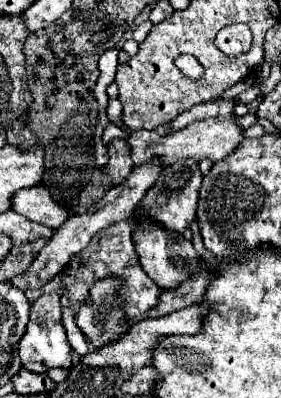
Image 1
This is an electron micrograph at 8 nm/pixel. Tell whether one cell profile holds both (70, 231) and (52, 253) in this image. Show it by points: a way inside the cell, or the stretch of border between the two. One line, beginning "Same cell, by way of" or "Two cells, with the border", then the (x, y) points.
Same cell, by way of (62, 242)

